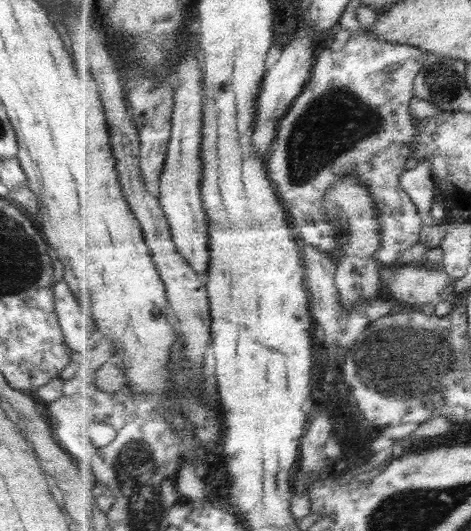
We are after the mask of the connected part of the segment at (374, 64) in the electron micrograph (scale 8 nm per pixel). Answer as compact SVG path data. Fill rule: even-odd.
M355 33L341 50L323 50L315 59L312 75L303 92L293 101L286 115L276 124L273 146L267 153L268 171L275 181L284 207L291 213L300 240L320 249L327 256L339 247L341 232L325 218L324 196L340 178L352 174L366 181L378 204L383 225L383 248L375 254L383 264L401 264L403 254L420 243L423 218L417 205L402 187L400 178L407 160L419 145L418 118L411 112L416 76L423 70L425 52L408 44L391 44Z

